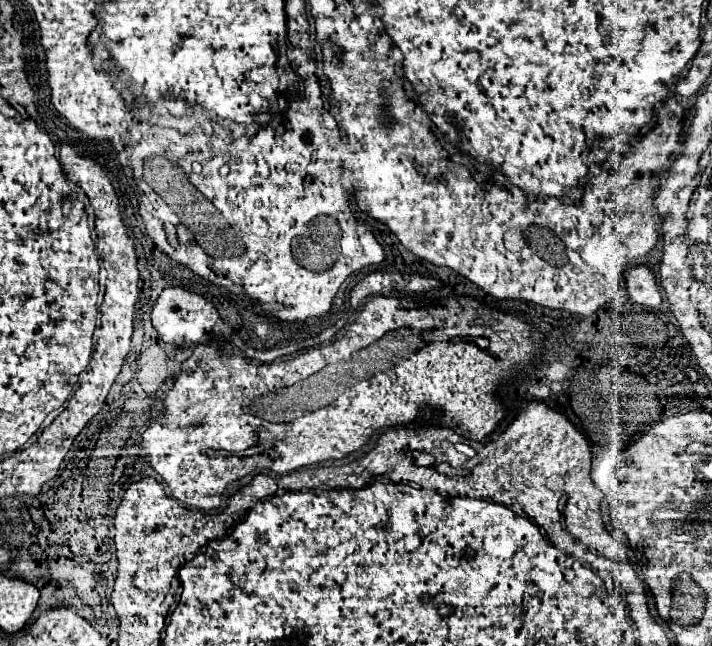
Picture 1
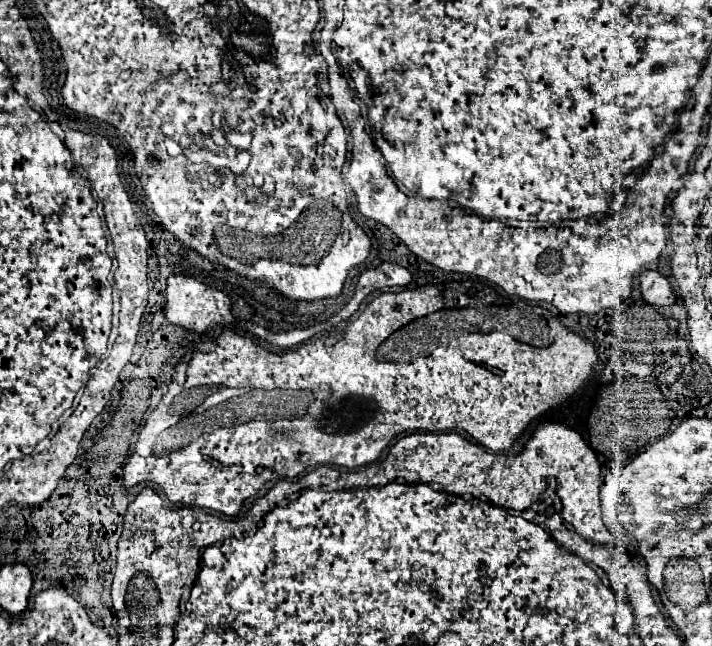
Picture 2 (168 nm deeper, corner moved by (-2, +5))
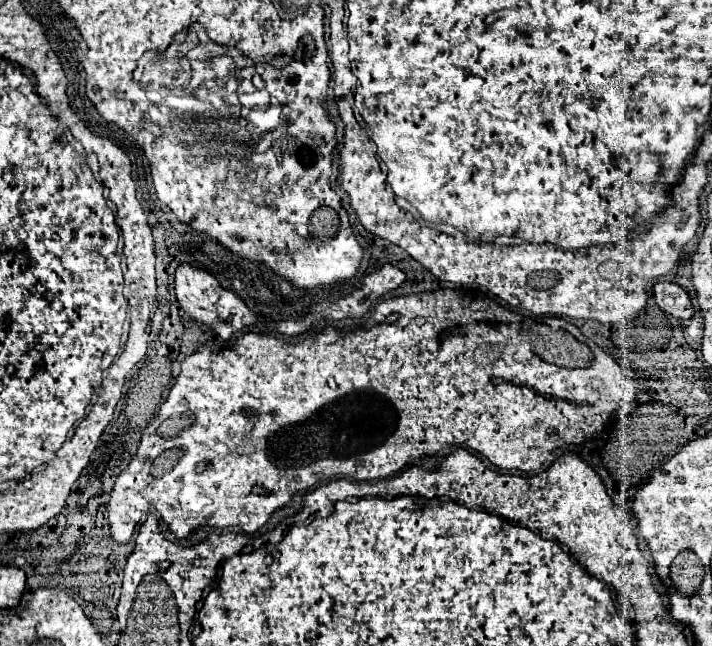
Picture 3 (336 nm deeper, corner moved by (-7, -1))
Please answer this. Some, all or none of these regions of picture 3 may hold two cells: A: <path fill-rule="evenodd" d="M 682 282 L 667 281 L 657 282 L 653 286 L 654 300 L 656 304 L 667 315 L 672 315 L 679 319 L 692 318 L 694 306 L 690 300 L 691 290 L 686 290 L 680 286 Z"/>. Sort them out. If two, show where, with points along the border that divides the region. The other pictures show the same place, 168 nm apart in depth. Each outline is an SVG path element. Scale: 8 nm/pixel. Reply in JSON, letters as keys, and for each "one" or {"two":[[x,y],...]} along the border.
{"A":"one"}

